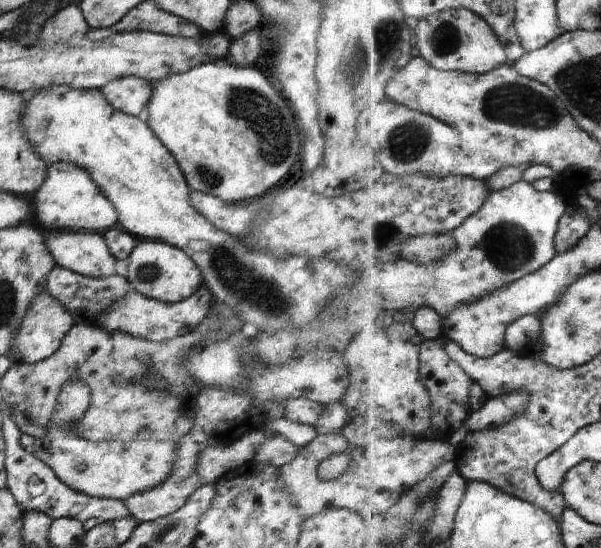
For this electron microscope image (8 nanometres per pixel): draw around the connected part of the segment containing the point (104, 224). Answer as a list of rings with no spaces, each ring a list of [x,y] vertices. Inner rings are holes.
[[[73,163],[50,164],[42,187],[30,198],[36,207],[37,225],[40,230],[93,231],[103,233],[118,225],[112,202],[94,183],[91,175]]]

